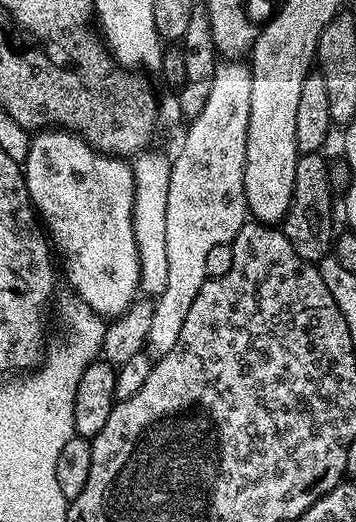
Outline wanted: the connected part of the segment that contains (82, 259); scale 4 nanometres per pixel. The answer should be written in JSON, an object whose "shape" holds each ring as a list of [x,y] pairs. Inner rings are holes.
{"shape":[[[40,130],[31,137],[28,160],[22,167],[32,206],[46,225],[59,259],[64,259],[62,272],[72,283],[71,291],[99,316],[123,315],[141,291],[140,255],[132,221],[132,164],[96,151],[74,132]]]}

